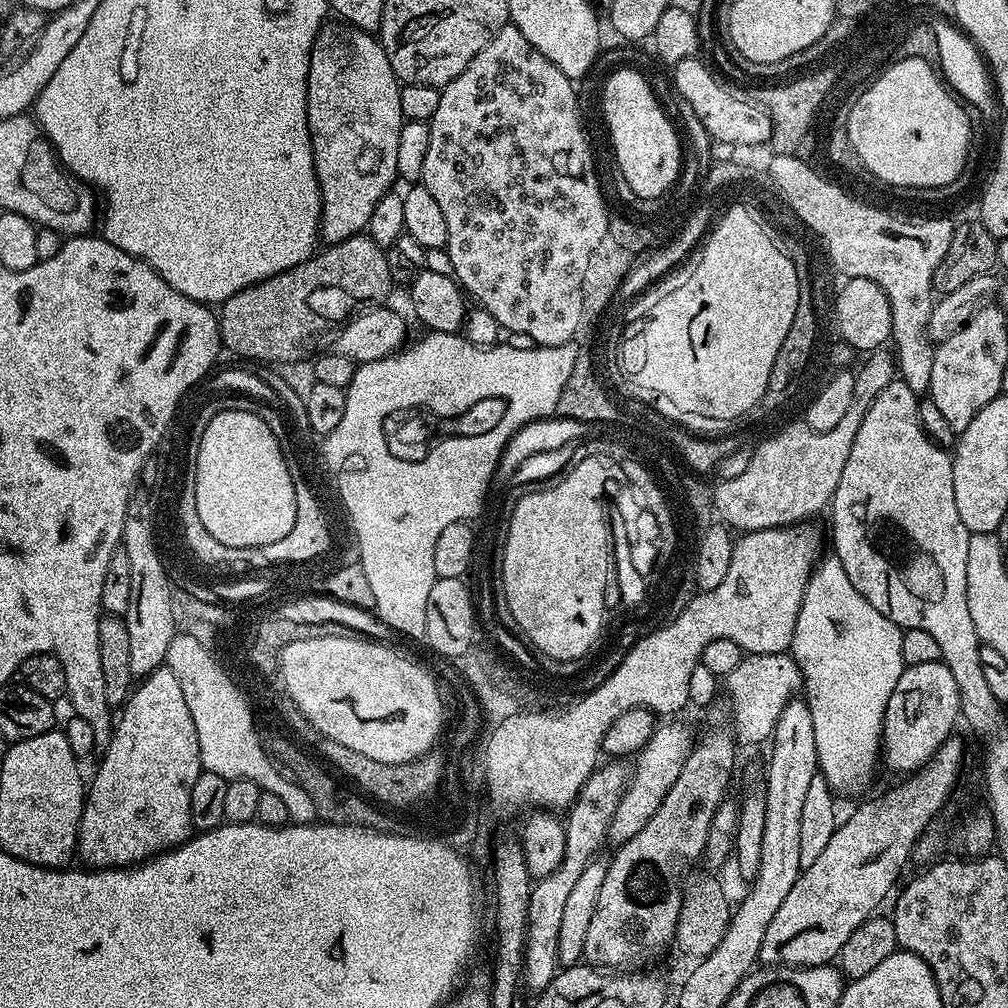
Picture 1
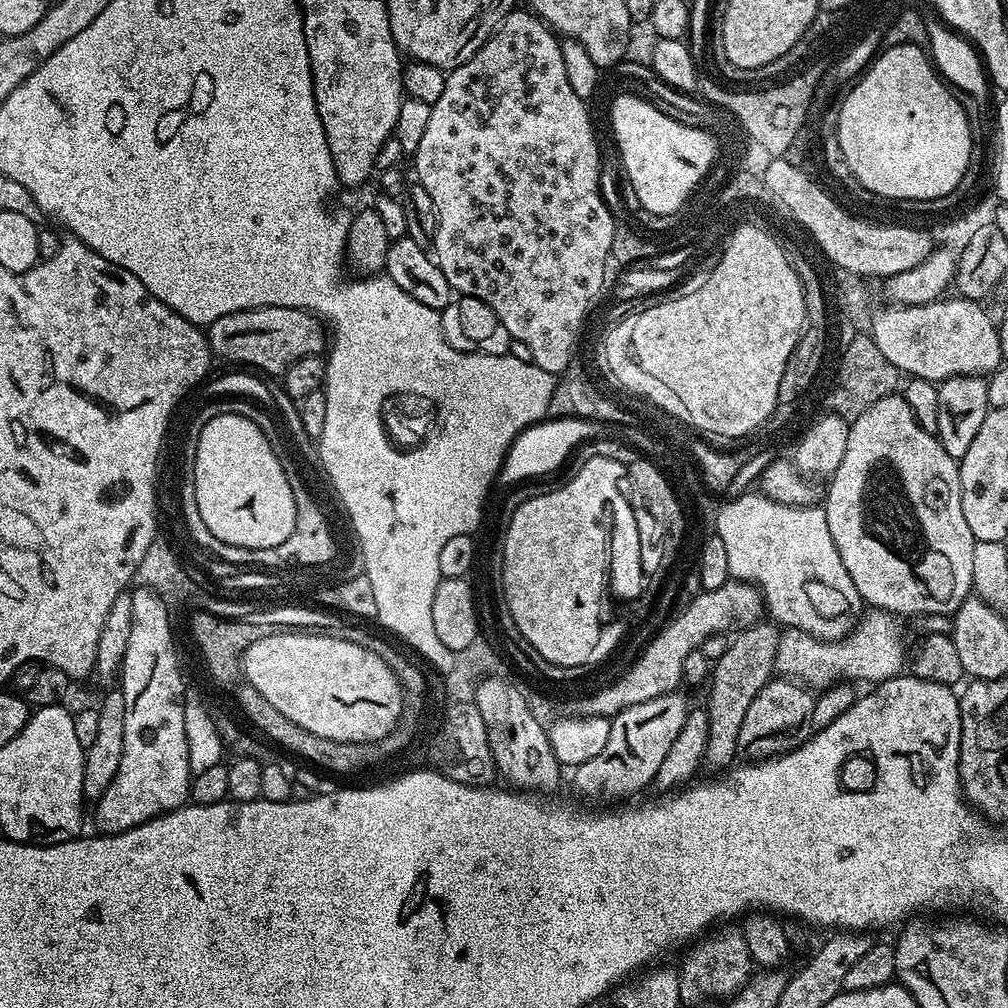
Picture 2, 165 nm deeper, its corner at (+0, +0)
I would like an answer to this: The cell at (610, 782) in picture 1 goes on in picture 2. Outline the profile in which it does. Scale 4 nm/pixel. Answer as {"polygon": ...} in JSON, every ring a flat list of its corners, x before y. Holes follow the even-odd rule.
{"polygon":[[679,691,667,692,658,698,650,698,650,702,638,702,638,706,630,706,625,712,619,712,617,716,611,717,610,739,602,749,602,754,594,754,590,762,582,762,571,773,572,784,588,800,593,800,596,806,604,806,607,800,620,802,623,796,632,796,640,792,644,787,651,785,658,774,658,766,662,766,662,758,670,750,674,738,678,738,682,730,682,722,686,722,690,711,690,703]]}

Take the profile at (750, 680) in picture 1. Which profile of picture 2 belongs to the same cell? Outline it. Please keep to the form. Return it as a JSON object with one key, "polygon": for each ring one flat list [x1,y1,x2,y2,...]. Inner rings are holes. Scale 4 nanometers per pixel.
{"polygon":[[872,608,861,615,852,633,839,641,820,640,797,628,787,628,779,638,775,671,781,677,798,681,809,689,814,688,816,692,843,680,864,680,869,684,889,680,901,675,906,666,899,623,901,621,893,613]]}

